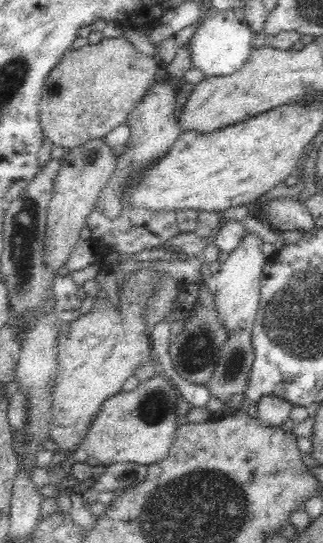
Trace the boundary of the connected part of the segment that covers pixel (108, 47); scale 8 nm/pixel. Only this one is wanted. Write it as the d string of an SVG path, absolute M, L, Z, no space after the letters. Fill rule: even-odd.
M122 35L116 38L104 37L97 44L88 43L78 49L68 49L44 82L39 102L39 119L43 133L54 145L66 150L84 144L87 140L105 137L116 126L126 123L132 109L142 100L150 86L156 83L154 74L156 61L136 49Z

